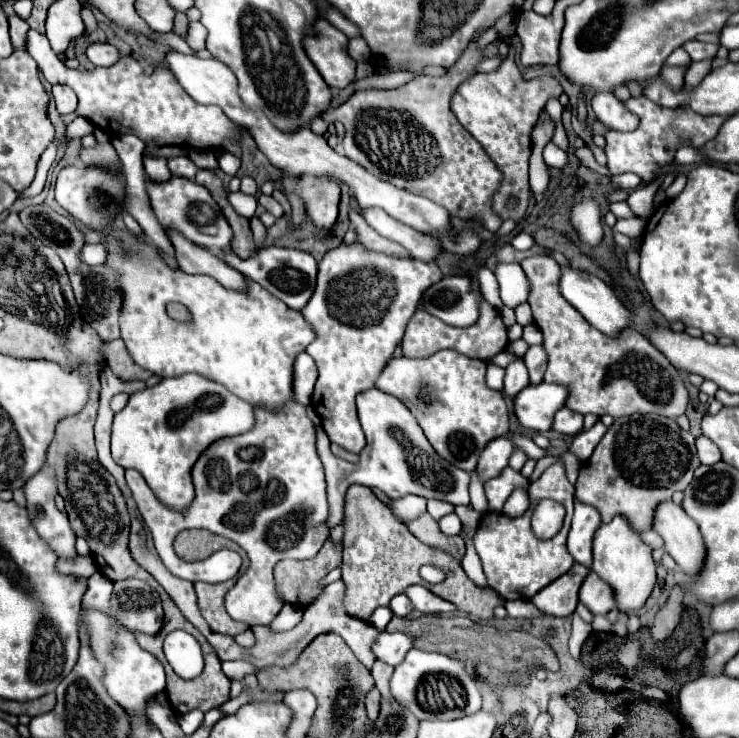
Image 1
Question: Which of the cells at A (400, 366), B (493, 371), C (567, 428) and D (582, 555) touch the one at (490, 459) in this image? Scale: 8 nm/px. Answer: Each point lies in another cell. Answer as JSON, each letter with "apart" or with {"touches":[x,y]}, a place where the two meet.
{"A":{"touches":[484,448]},"B":"apart","C":"apart","D":"apart"}

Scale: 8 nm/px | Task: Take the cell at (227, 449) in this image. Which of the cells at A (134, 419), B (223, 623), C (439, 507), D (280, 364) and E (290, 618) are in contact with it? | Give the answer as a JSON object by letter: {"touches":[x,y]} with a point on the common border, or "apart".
{"A":{"touches":[191,469]},"B":{"touches":[228,612]},"C":"apart","D":{"touches":[271,408]},"E":{"touches":[277,614]}}

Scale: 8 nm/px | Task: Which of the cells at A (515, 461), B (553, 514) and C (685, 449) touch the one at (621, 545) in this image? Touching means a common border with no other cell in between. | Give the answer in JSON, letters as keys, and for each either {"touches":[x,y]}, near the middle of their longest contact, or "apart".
{"A":"apart","B":"apart","C":{"touches":[626,520]}}

